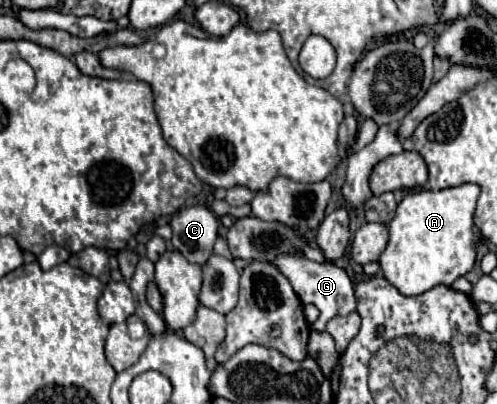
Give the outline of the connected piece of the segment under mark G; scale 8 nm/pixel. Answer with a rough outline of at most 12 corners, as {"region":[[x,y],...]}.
{"region":[[279,255],[275,265],[323,329],[355,311],[351,279],[335,263]]}

